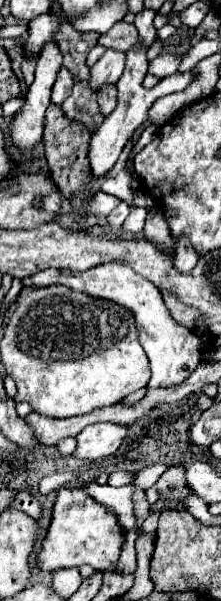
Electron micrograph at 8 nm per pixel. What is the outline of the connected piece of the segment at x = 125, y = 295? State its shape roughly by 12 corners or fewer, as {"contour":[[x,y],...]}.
{"contour":[[131,267],[47,269],[23,289],[65,285],[127,307],[149,357],[149,389],[183,383],[201,339],[171,319]]}

